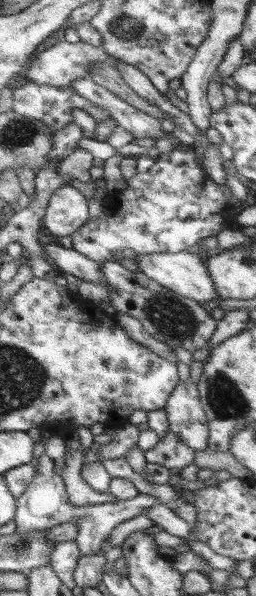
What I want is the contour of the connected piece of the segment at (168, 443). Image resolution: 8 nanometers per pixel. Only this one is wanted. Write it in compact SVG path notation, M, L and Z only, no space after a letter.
M168 429L164 433L164 437L152 449L144 451L144 457L148 463L162 465L174 473L178 473L180 469L190 465L192 455L194 455L194 449L190 449L172 429Z

